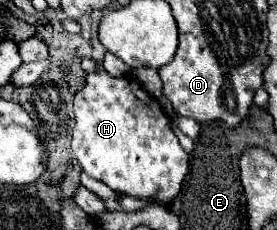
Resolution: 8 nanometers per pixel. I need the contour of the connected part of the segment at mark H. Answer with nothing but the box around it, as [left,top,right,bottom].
[71,63,189,203]

